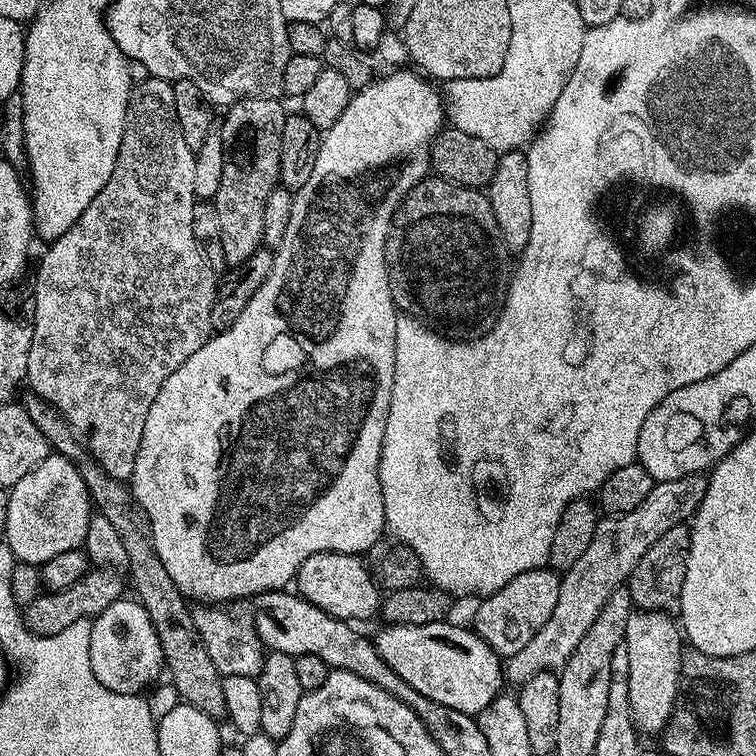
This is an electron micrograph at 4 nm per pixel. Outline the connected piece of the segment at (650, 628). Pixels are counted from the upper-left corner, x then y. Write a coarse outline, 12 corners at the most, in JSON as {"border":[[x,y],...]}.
{"border":[[633,610],[624,645],[637,733],[663,733],[680,694],[681,625]]}

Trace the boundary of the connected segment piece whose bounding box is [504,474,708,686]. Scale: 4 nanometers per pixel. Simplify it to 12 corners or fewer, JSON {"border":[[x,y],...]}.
{"border":[[704,474],[653,483],[601,519],[558,603],[507,657],[507,683],[563,668],[606,598],[666,530],[691,521]]}

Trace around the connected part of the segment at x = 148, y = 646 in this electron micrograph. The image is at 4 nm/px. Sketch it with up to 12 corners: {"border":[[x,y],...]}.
{"border":[[139,600],[91,621],[90,667],[135,696],[166,668]]}

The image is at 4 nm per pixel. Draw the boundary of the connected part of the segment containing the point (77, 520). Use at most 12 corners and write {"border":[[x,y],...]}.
{"border":[[49,454],[7,493],[2,536],[39,566],[83,545],[94,505]]}

